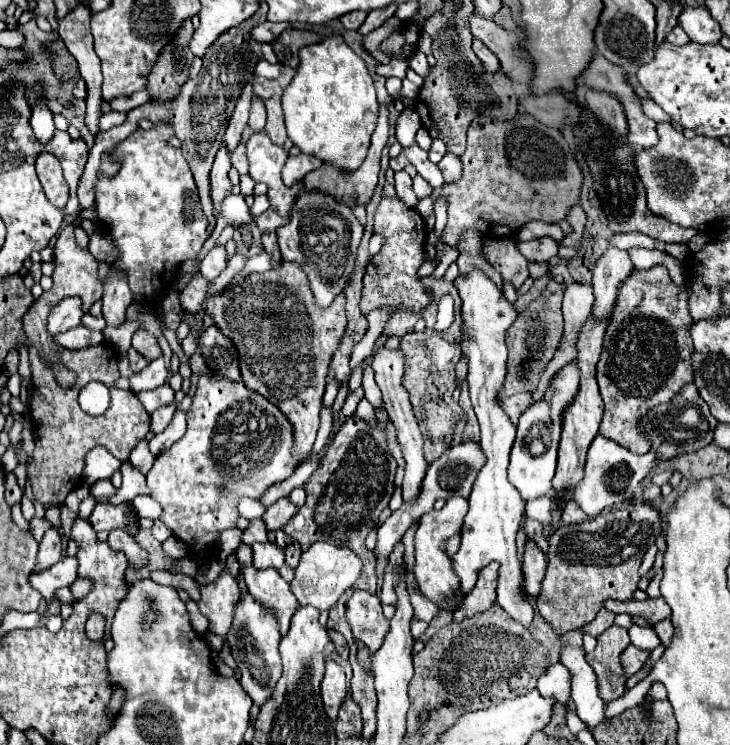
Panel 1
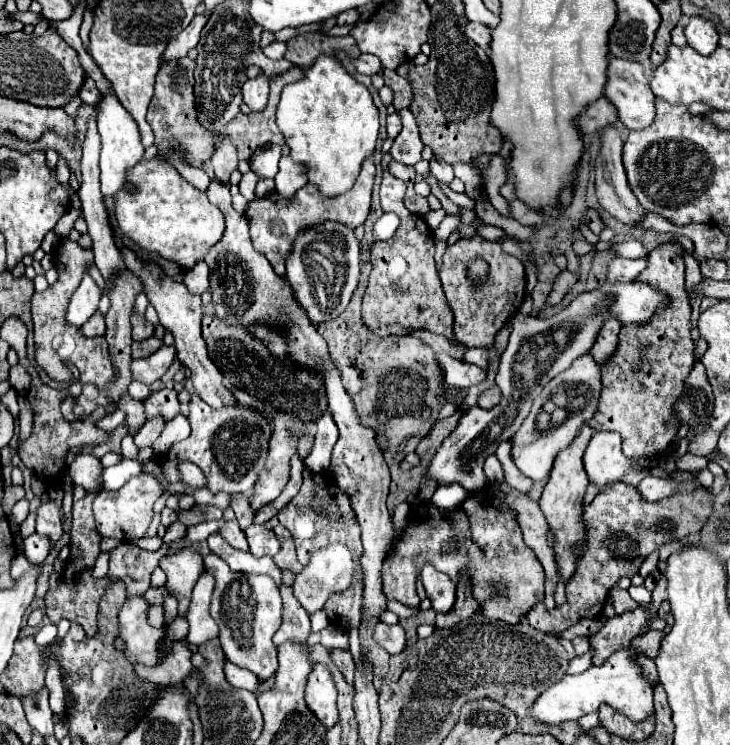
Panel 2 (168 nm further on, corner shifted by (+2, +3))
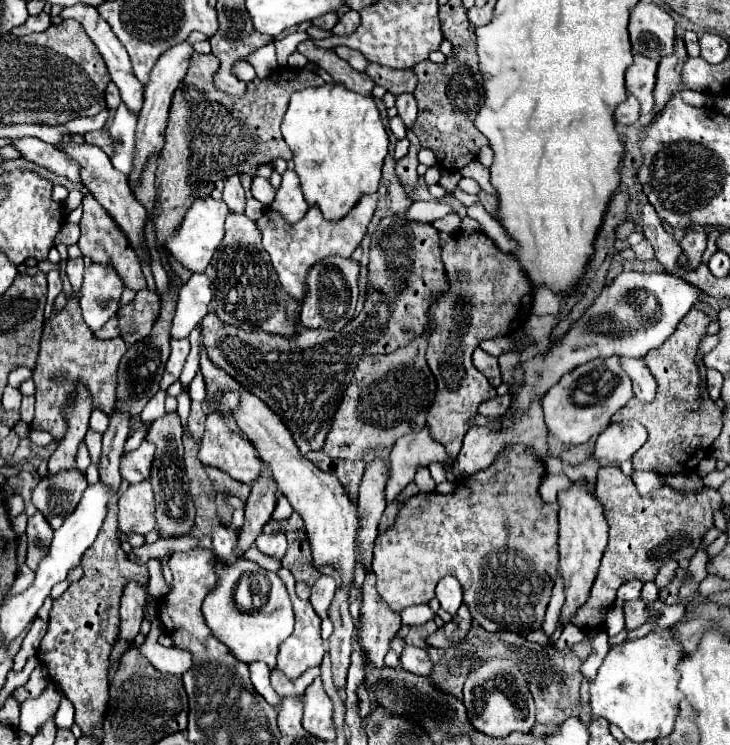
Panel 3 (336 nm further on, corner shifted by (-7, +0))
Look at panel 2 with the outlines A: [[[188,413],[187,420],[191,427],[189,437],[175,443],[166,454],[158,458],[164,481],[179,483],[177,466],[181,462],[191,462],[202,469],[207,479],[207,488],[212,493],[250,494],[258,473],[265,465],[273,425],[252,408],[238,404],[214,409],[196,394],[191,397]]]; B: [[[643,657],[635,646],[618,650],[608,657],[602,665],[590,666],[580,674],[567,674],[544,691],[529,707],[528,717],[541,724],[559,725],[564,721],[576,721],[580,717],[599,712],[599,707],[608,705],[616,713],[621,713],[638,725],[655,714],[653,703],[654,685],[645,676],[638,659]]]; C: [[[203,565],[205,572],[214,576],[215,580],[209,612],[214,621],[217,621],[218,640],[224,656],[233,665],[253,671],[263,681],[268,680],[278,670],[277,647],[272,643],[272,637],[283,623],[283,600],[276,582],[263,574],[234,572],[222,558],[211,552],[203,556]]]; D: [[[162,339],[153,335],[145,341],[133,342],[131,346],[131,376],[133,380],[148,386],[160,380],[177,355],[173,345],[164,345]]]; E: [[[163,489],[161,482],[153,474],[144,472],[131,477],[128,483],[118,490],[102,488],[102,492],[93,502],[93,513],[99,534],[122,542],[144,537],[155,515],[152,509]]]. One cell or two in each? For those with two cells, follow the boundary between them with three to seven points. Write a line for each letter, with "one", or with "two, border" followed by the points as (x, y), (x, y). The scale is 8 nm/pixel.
A: one
B: one
C: one
D: two, border (163, 344), (149, 356), (133, 360)
E: one

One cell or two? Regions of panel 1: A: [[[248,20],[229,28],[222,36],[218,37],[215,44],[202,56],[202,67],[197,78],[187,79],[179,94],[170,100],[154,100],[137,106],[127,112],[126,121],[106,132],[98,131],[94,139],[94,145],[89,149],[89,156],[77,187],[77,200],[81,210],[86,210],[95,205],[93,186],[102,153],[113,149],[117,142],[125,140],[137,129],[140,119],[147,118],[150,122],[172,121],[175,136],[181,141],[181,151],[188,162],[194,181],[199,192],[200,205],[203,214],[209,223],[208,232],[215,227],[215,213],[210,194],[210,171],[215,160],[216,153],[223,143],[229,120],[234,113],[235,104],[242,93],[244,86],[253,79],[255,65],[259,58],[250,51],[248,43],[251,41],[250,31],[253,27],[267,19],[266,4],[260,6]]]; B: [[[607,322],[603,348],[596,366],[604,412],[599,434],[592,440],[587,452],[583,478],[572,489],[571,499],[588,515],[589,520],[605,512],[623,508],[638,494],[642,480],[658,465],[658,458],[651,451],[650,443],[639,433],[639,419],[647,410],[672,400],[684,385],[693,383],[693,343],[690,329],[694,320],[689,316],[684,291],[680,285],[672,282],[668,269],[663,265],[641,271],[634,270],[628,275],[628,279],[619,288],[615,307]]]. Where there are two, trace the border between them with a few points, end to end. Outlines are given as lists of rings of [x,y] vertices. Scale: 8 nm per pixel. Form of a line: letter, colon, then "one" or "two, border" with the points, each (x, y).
A: one
B: two, border (599, 433), (613, 439), (634, 453), (650, 451)

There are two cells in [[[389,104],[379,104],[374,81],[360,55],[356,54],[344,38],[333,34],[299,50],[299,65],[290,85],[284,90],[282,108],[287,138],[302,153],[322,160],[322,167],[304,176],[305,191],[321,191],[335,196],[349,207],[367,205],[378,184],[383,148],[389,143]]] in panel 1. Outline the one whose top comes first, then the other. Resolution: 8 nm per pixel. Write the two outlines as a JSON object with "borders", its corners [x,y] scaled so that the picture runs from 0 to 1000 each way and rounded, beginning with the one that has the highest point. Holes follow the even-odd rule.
{"borders":[[[[456,46],[410,67],[410,87],[397,114],[389,121],[386,145],[393,172],[393,185],[414,205],[427,207],[442,219],[453,219],[473,230],[488,228],[496,221],[514,174],[519,134],[512,109],[493,74],[488,72],[471,51]]],[[[519,140],[519,149],[514,174],[508,183],[508,196],[496,221],[488,228],[473,230],[458,220],[442,219],[441,224],[423,231],[416,236],[415,244],[418,247],[418,256],[440,256],[459,263],[462,268],[467,268],[477,274],[478,278],[490,275],[503,275],[511,264],[515,248],[518,247],[521,231],[521,215],[525,199],[533,192],[534,166],[533,166],[533,140]]]]}

